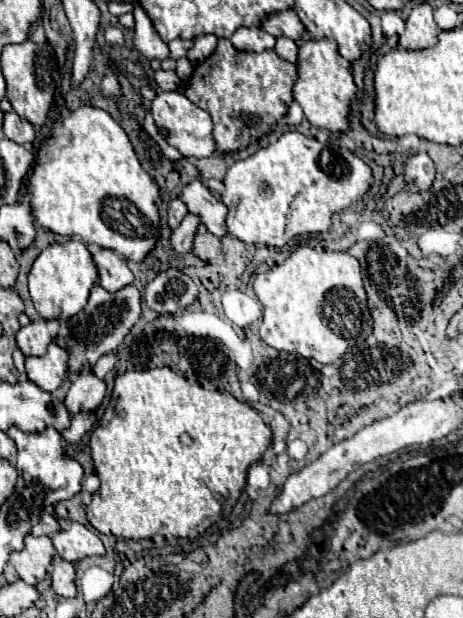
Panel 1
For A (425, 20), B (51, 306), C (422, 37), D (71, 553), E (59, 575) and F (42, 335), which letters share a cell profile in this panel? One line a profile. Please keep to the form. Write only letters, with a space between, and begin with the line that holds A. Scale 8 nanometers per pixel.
A C
B
D
E
F

